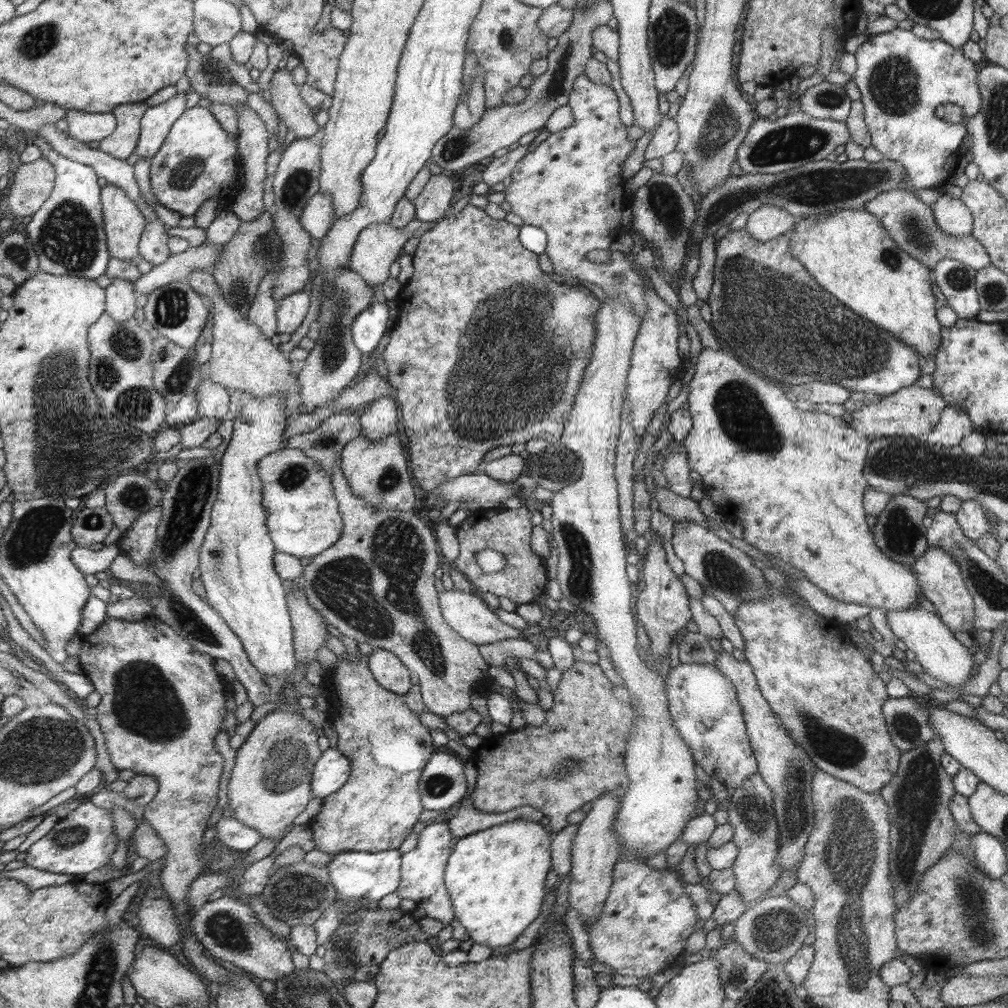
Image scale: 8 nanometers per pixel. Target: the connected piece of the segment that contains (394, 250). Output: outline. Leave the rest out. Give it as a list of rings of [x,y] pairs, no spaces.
[[[413,219],[405,228],[395,227],[390,222],[377,222],[369,225],[360,232],[357,237],[356,244],[353,245],[348,268],[359,278],[365,281],[367,286],[372,286],[373,290],[380,288],[381,284],[389,278],[389,266],[398,260],[399,252],[402,252],[403,244],[413,237],[413,232],[419,235],[436,225],[436,221],[432,223],[422,223],[420,220]]]

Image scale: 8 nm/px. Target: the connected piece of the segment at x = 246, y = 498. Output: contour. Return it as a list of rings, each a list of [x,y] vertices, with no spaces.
[[[279,393],[267,397],[251,397],[246,404],[240,406],[239,414],[235,418],[230,443],[221,458],[222,477],[220,478],[220,492],[217,504],[213,508],[211,529],[205,543],[201,546],[201,565],[198,575],[206,588],[207,602],[219,612],[231,627],[231,632],[241,638],[241,646],[249,662],[263,674],[284,677],[283,691],[288,689],[286,678],[296,668],[297,659],[293,658],[291,648],[291,626],[289,626],[289,610],[285,606],[285,593],[281,586],[280,576],[275,570],[275,544],[268,535],[267,512],[261,503],[261,492],[264,483],[257,474],[257,463],[268,454],[277,452],[285,447],[283,439],[285,430],[285,399]]]

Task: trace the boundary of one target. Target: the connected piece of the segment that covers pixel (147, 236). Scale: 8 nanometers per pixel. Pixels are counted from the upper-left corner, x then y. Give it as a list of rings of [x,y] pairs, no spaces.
[[[159,219],[149,220],[140,244],[140,257],[154,266],[165,264],[171,258],[167,227]]]

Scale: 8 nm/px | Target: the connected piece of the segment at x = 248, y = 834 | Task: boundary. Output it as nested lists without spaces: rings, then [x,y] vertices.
[[[229,813],[216,823],[216,831],[223,844],[237,853],[253,848],[262,839],[254,828]]]

